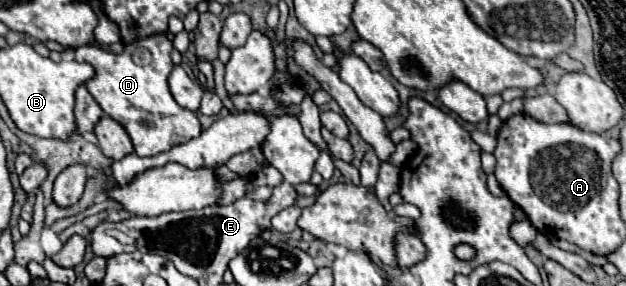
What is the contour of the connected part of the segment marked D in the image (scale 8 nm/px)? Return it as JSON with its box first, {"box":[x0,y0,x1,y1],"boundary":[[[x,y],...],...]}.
{"box":[74,32,202,156],"boundary":[[[164,32],[124,44],[120,54],[106,48],[76,48],[74,60],[90,64],[96,72],[84,86],[102,106],[102,110],[126,128],[138,156],[168,152],[172,146],[176,146],[176,140],[178,144],[184,144],[202,132],[196,114],[178,106],[168,88],[168,74],[174,66],[170,60],[170,50],[172,42]]]}

